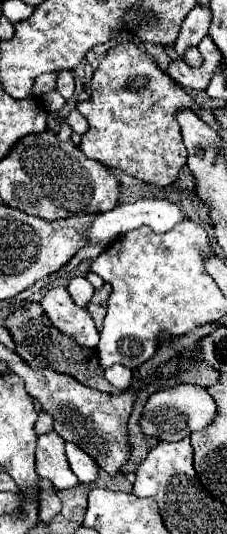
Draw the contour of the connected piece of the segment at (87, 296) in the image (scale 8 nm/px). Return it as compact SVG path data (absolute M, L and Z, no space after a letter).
M74 277L68 283L68 293L70 293L70 297L74 299L76 305L86 307L90 303L92 295L94 295L94 287L86 281L86 277Z

